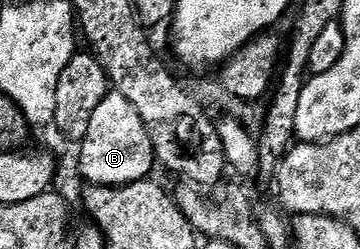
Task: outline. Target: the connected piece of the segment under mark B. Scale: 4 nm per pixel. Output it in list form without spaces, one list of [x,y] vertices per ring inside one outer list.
[[[111,90],[92,114],[91,126],[88,127],[79,148],[81,172],[89,184],[113,187],[133,184],[135,181],[148,179],[156,165],[156,156],[146,124],[135,106],[116,90]]]

